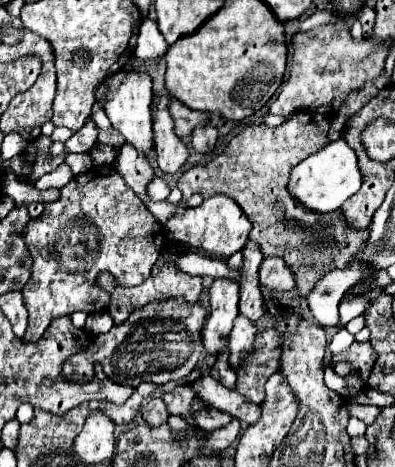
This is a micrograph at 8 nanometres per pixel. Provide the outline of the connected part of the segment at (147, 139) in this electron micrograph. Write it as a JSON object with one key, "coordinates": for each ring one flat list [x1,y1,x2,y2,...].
{"coordinates":[[132,63,126,67,126,79,120,85,118,91,112,93,110,101,106,103,106,115,112,121,112,127,138,151,144,155,150,155,154,151,152,143,152,115,150,115,150,103,152,103,152,81,148,75,138,75,132,71]]}

